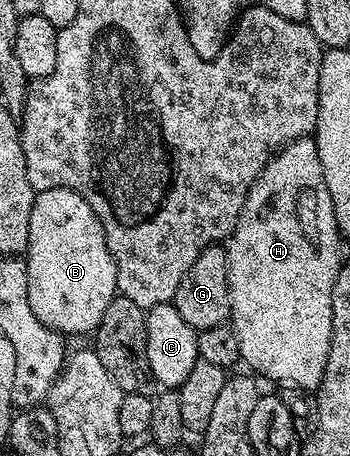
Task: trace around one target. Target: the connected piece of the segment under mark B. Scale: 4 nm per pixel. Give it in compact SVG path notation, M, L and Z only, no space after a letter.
M67 188L40 191L33 199L31 232L23 257L27 268L27 300L31 300L31 312L39 316L43 325L66 336L96 331L103 312L107 312L107 304L118 297L117 265L107 248L103 224L99 224L99 216L95 216L91 204Z

